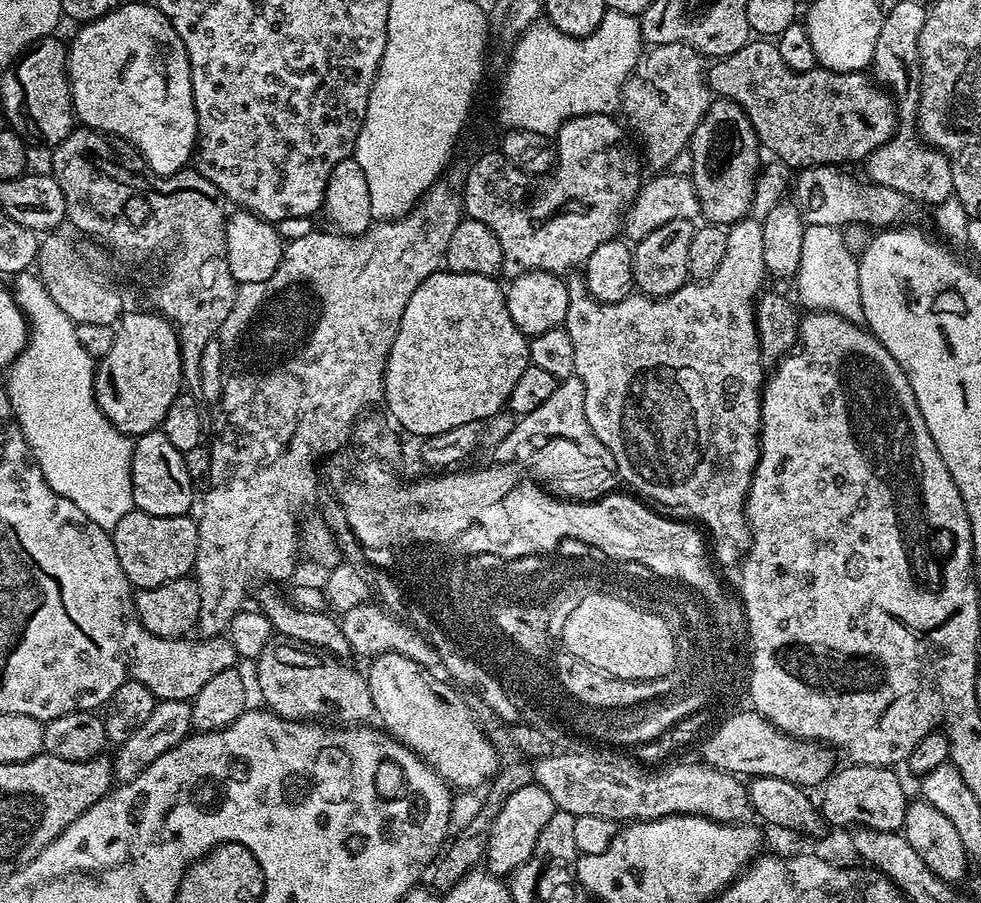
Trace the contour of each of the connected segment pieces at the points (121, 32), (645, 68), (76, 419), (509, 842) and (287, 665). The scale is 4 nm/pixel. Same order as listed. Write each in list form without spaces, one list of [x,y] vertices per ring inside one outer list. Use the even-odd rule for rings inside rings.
[[[121,3],[110,14],[102,18],[92,20],[88,24],[81,24],[75,30],[76,37],[73,38],[72,44],[67,45],[68,49],[68,83],[72,85],[72,110],[75,119],[83,127],[94,128],[98,132],[107,132],[121,140],[127,140],[136,145],[144,157],[145,164],[152,169],[158,176],[173,176],[174,173],[181,171],[185,167],[187,160],[191,161],[194,156],[194,149],[198,144],[198,133],[196,130],[196,107],[192,97],[192,75],[190,74],[190,62],[186,54],[186,46],[182,38],[178,38],[178,30],[169,20],[160,13],[160,9],[148,4],[128,4]]]
[[[684,43],[655,45],[626,78],[621,91],[624,112],[636,132],[647,160],[654,170],[664,170],[691,143],[692,134],[712,101],[706,64],[701,53]]]
[[[35,271],[23,273],[18,291],[20,311],[28,322],[28,341],[24,351],[12,361],[8,372],[6,391],[12,411],[24,432],[35,467],[40,469],[44,481],[62,498],[70,498],[82,514],[98,527],[110,530],[122,522],[125,514],[133,511],[132,503],[132,446],[133,437],[119,432],[106,418],[96,401],[94,387],[94,361],[86,356],[78,342],[76,324],[58,308],[50,298],[46,286]]]
[[[536,783],[514,790],[506,798],[498,816],[493,819],[486,853],[487,871],[497,878],[504,878],[515,872],[518,866],[526,863],[538,842],[538,834],[542,834],[546,822],[550,822],[550,818],[557,810],[554,798],[550,798],[550,794],[546,794],[546,790],[539,788]]]
[[[292,642],[280,643],[284,644],[269,644],[254,662],[260,696],[277,716],[323,718],[336,726],[360,726],[376,716],[370,686],[363,671],[355,672],[348,662],[319,650]]]

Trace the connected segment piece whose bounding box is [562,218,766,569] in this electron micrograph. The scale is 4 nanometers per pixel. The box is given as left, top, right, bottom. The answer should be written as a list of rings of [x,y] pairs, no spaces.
[[[752,219],[739,220],[737,224],[727,229],[726,254],[722,257],[718,270],[714,270],[714,274],[710,274],[708,280],[683,284],[669,296],[653,298],[643,294],[629,294],[613,304],[603,304],[593,299],[588,292],[583,275],[569,275],[566,280],[568,309],[562,325],[570,334],[574,354],[574,375],[580,379],[586,390],[586,422],[590,422],[590,430],[598,434],[602,446],[606,446],[606,450],[614,454],[619,479],[623,483],[625,480],[630,487],[637,488],[641,493],[636,492],[641,497],[649,496],[650,499],[657,500],[668,508],[677,508],[678,511],[693,516],[693,518],[688,517],[693,521],[701,520],[708,527],[706,532],[710,537],[710,548],[714,553],[715,563],[725,564],[732,569],[739,565],[749,546],[752,545],[752,528],[748,524],[748,491],[760,457],[760,397],[762,385],[766,380],[766,366],[760,361],[760,339],[756,333],[756,298],[765,287],[764,278],[766,279],[762,250],[763,226],[759,219]]]

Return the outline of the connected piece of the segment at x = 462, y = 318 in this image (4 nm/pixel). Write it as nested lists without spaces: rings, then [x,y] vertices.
[[[441,270],[434,273],[406,302],[400,324],[396,328],[388,361],[384,366],[383,407],[393,416],[408,436],[440,435],[466,423],[487,421],[507,405],[514,382],[526,370],[529,337],[523,336],[510,318],[504,301],[506,292],[491,276],[454,273]]]

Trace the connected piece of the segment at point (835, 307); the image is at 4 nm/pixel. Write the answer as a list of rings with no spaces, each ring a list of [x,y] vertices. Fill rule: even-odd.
[[[813,224],[805,227],[805,234],[802,236],[801,264],[797,268],[794,283],[797,296],[795,299],[801,305],[804,303],[805,309],[833,312],[855,324],[863,321],[860,266],[857,257],[847,248],[841,229]]]

